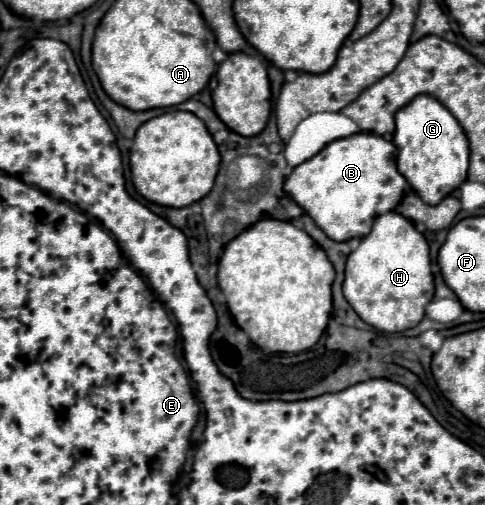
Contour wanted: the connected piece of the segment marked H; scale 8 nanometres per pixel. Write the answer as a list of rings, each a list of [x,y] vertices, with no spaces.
[[[398,212],[378,216],[372,232],[348,256],[344,296],[356,314],[382,332],[402,332],[424,318],[426,304],[434,298],[434,278],[426,238]]]

